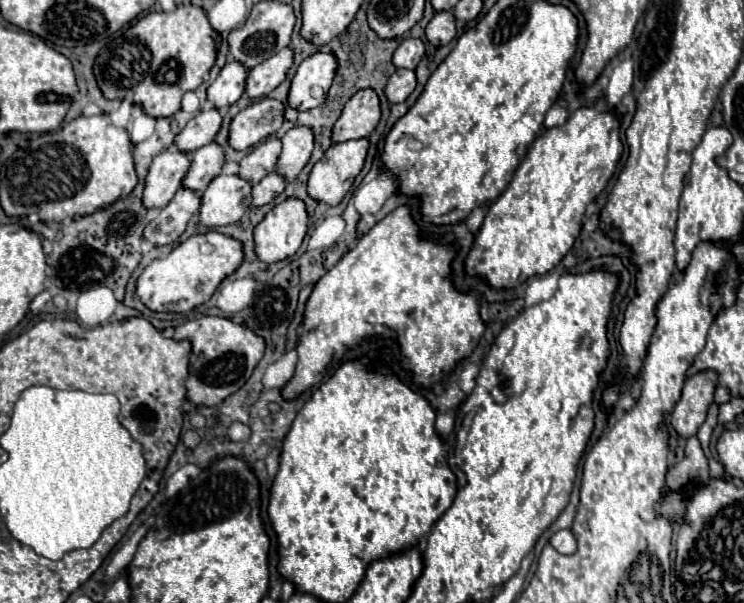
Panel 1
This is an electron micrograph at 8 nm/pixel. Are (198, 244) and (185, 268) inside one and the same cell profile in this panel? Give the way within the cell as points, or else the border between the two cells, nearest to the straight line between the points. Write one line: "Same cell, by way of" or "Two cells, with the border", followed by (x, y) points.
Same cell, by way of (195, 250)

